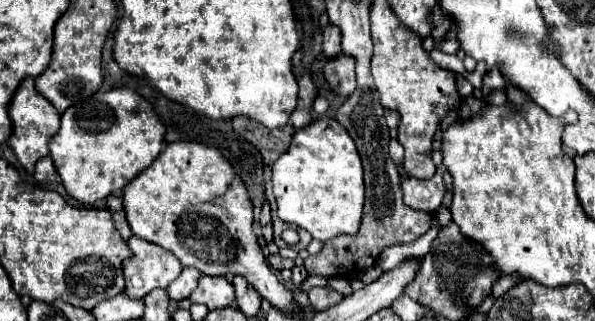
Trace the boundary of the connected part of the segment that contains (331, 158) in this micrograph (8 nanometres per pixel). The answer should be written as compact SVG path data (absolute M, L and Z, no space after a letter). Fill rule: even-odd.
M319 117L295 131L289 149L273 163L273 191L279 219L309 231L313 239L329 241L343 233L355 235L361 223L365 187L361 159L345 127L331 117Z

